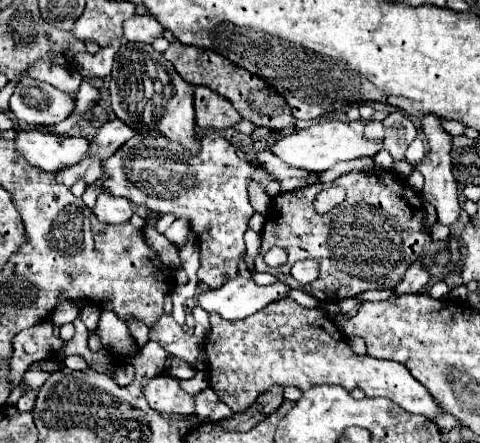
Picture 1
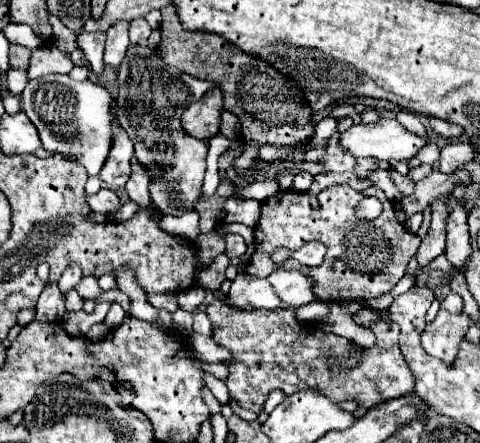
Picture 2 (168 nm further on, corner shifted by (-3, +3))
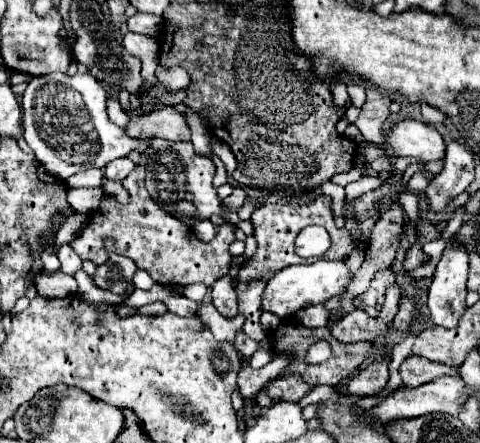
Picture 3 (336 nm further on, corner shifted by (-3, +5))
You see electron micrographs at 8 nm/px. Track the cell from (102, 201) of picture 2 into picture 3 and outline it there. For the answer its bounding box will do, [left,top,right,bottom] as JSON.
[68,188,104,214]

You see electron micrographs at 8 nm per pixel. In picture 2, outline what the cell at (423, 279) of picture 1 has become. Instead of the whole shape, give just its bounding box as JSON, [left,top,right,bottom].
[416,196,448,268]

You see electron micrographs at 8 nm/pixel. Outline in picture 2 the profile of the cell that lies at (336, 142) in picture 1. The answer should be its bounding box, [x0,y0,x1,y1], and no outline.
[340,118,426,160]

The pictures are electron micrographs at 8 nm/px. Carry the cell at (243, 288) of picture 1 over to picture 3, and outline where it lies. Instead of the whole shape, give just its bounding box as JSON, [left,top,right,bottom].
[262,260,350,318]

